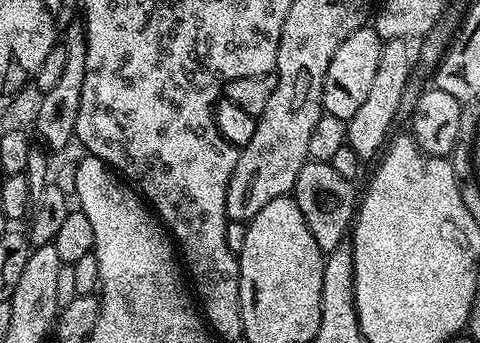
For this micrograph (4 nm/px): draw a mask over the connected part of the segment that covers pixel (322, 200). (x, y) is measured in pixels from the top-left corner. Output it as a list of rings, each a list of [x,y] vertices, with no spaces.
[[[306,160],[303,170],[299,170],[299,178],[295,178],[291,195],[299,210],[303,210],[303,218],[307,218],[307,226],[315,242],[319,242],[321,251],[326,254],[346,243],[350,235],[359,203],[358,189],[356,192],[353,187],[354,181],[343,178],[343,174],[333,169],[332,163],[323,160]]]

